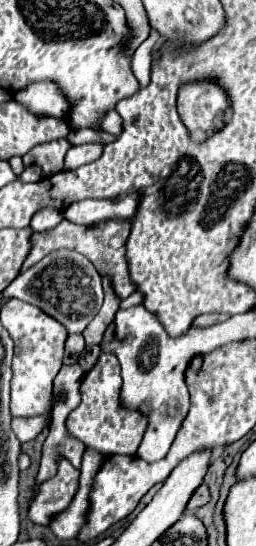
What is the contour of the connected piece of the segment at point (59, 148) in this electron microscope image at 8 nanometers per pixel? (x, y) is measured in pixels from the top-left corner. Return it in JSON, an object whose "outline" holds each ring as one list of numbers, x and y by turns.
{"outline":[[65,138,47,142,47,144,39,144,27,156,23,156,23,162,39,164,43,168,45,176,53,176,55,172,63,170,63,160,65,160,65,154,69,148,71,148,71,144]]}

